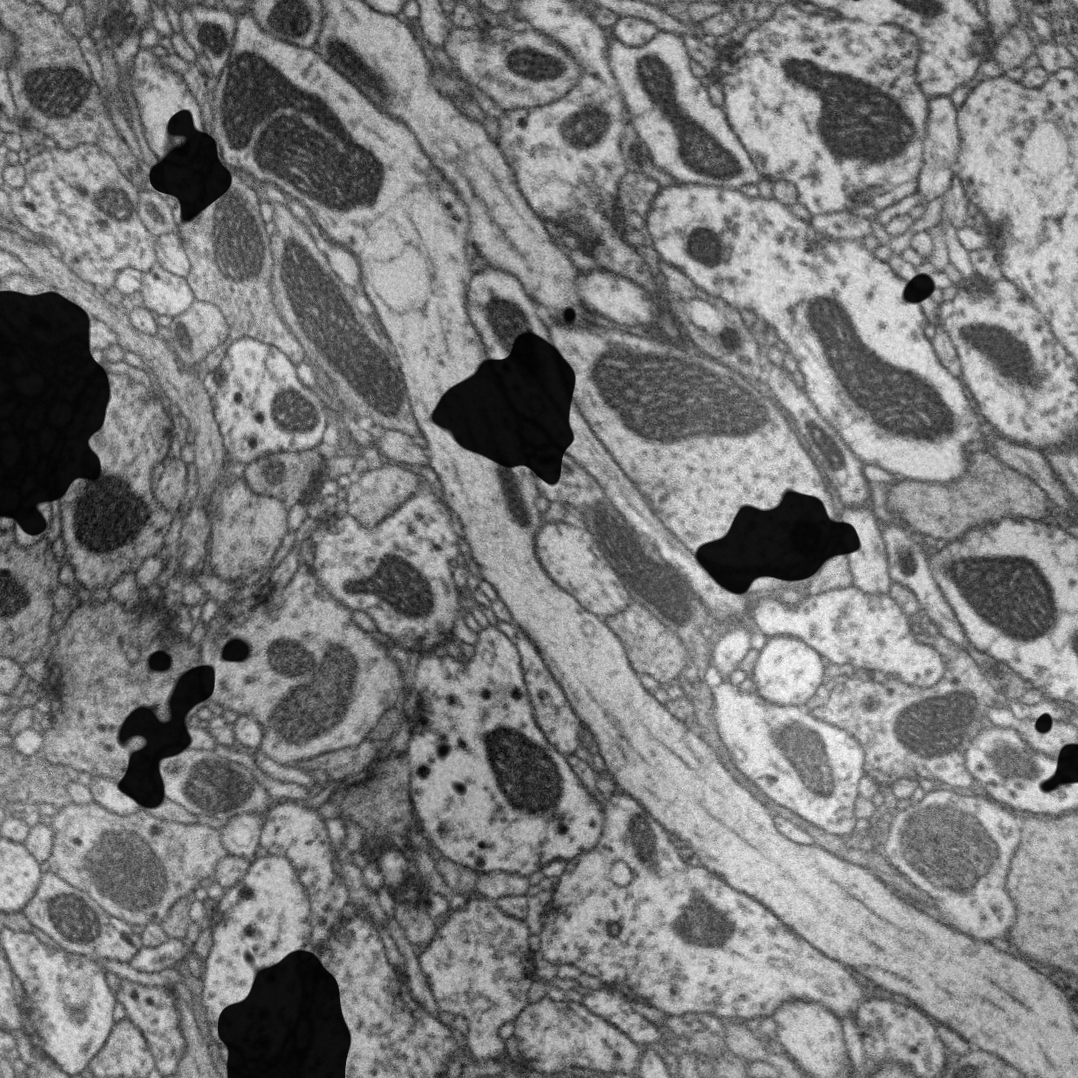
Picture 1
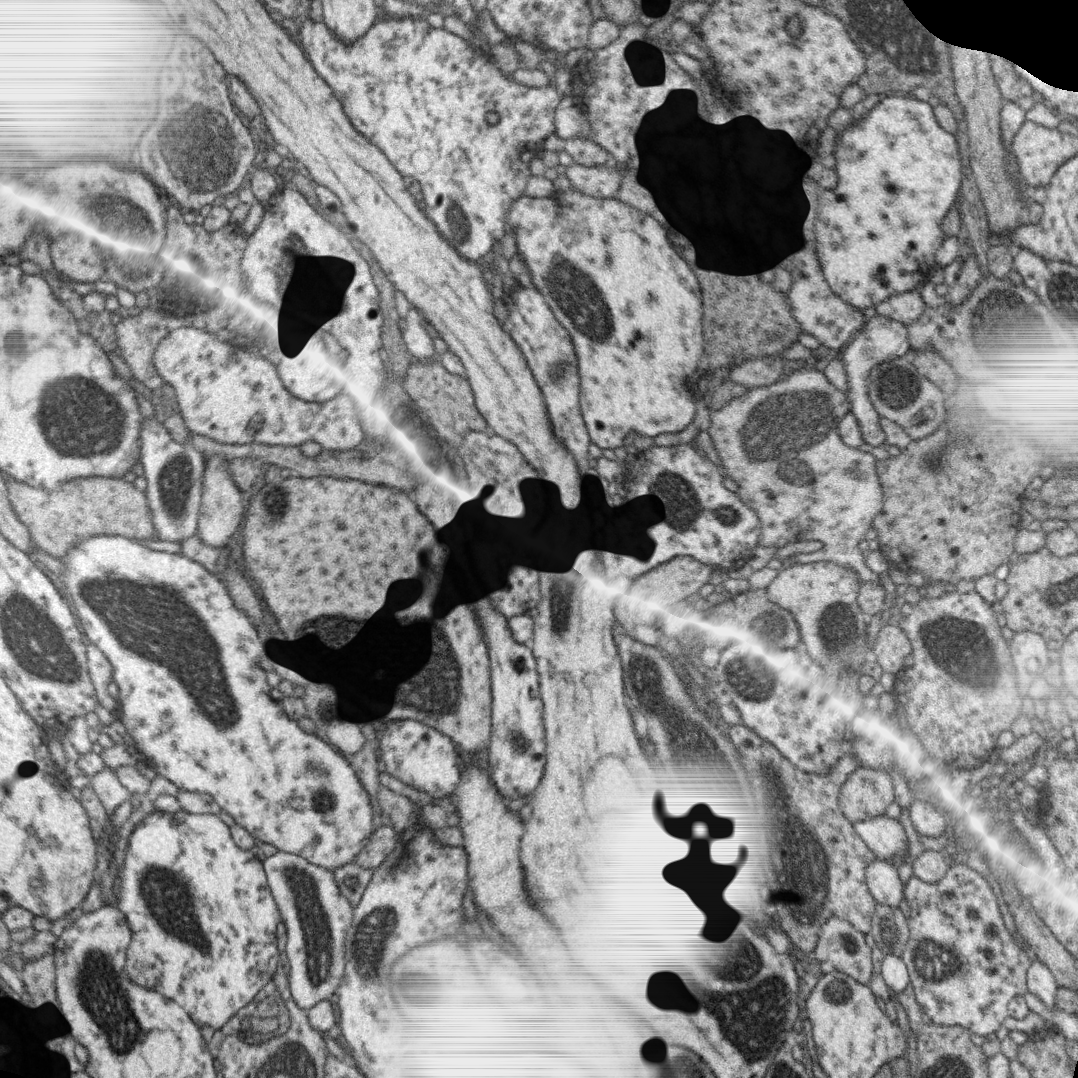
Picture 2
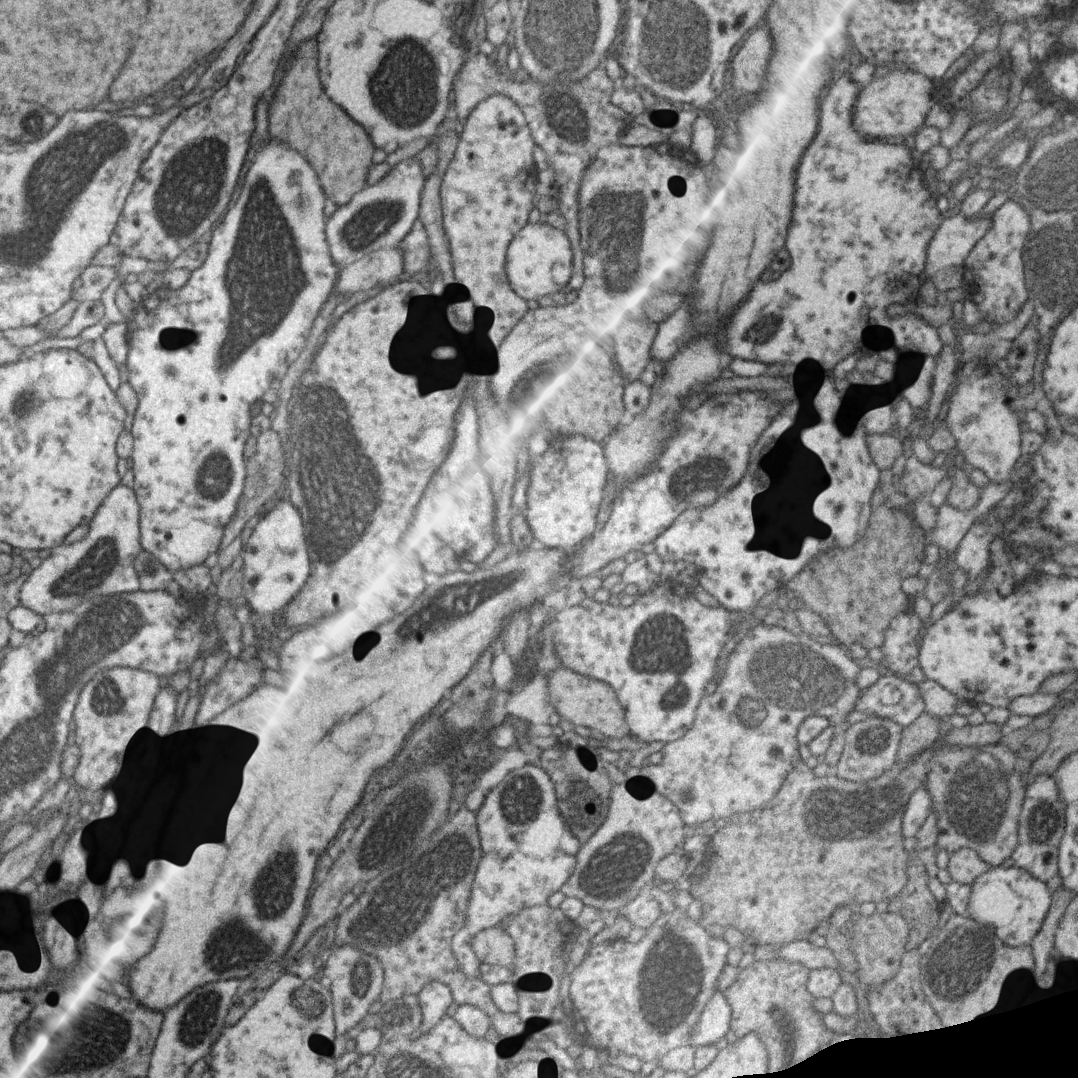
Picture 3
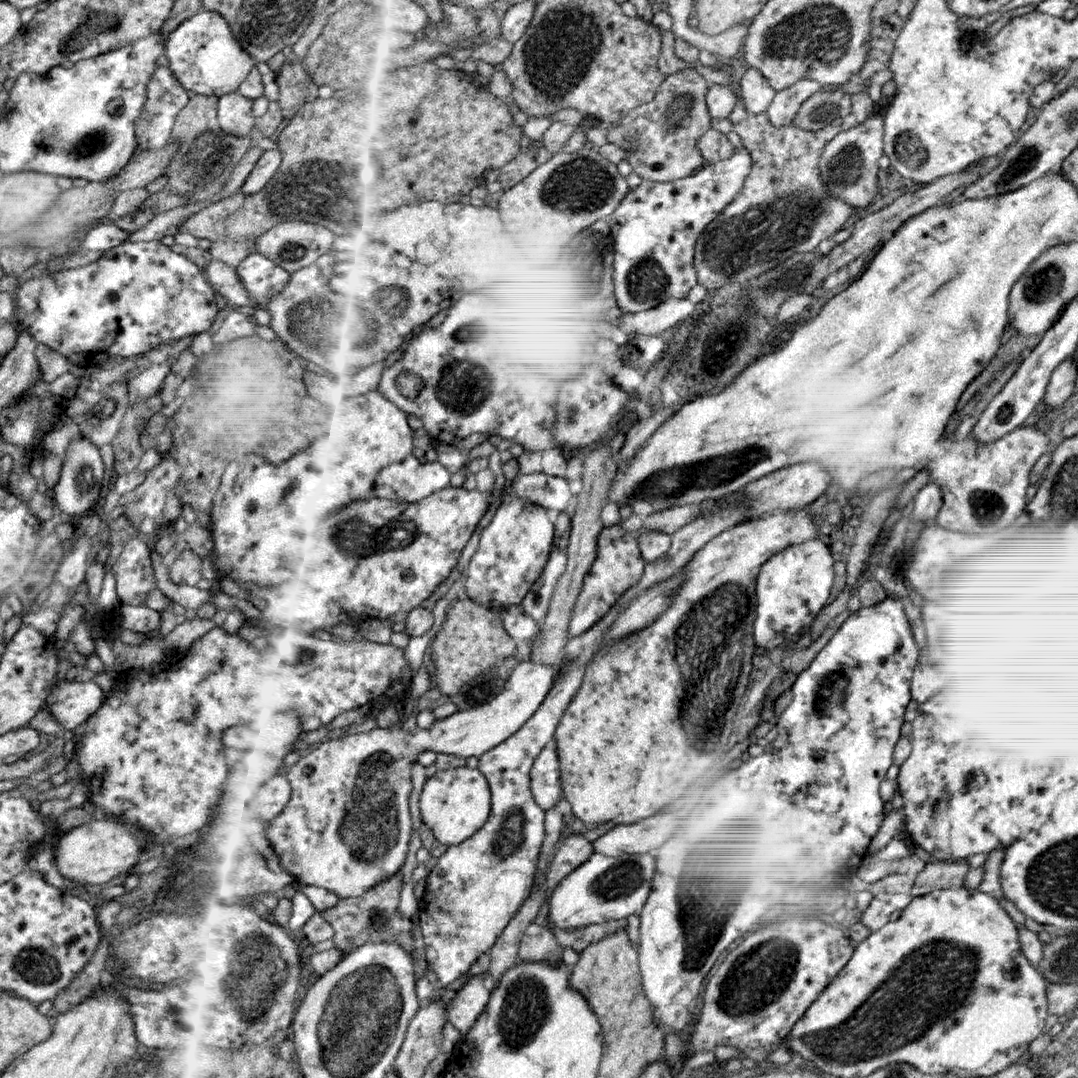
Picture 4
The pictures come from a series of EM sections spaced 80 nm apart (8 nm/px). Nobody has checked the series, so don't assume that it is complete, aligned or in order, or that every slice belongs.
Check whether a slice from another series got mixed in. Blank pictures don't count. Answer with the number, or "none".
none

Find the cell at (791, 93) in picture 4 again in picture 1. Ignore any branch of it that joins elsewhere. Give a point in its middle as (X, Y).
(171, 255)

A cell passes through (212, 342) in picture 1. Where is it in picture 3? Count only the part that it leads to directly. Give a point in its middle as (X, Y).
(493, 945)

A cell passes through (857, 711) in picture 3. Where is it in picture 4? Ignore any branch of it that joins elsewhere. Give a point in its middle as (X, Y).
(266, 278)

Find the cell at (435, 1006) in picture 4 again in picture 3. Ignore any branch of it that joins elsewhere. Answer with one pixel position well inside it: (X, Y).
(498, 21)

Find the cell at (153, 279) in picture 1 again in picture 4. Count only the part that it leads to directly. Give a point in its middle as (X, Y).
(654, 232)

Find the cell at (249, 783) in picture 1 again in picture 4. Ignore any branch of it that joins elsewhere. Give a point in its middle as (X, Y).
(295, 245)

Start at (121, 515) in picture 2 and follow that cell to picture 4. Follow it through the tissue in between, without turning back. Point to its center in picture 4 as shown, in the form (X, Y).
(608, 976)

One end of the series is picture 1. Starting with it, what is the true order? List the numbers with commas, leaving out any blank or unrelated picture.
1, 2, 3, 4

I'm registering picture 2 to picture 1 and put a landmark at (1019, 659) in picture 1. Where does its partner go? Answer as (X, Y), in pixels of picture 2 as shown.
(88, 349)

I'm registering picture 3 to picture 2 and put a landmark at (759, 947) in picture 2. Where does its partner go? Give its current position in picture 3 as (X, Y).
(299, 912)

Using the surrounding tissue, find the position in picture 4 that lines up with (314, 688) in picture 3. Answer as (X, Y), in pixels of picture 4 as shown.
(807, 446)

